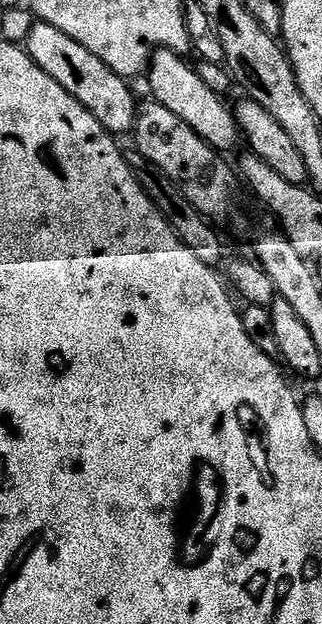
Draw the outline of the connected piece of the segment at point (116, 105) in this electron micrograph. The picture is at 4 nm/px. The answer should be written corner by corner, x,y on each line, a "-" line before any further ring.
33,22
28,31
26,50
32,60
54,81
75,97
86,110
100,122
104,130
113,137
121,137
133,130
138,114
138,103
129,91
129,80
114,73
102,60
94,57
82,45
49,23

